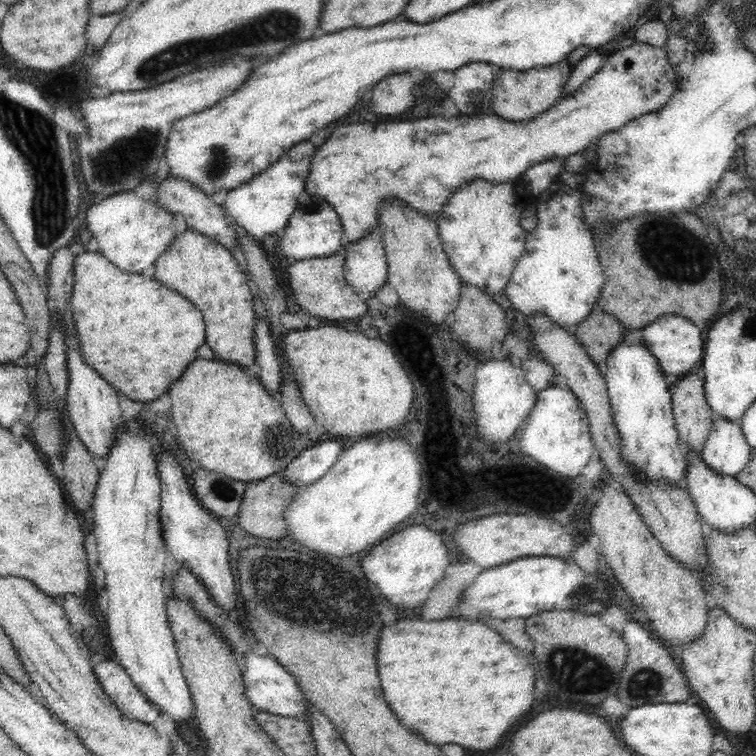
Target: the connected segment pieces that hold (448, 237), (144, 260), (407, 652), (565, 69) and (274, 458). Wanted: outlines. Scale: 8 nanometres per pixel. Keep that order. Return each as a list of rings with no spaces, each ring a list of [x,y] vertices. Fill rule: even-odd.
[[[520,178],[504,182],[488,182],[487,180],[472,180],[460,186],[456,193],[449,198],[437,216],[439,225],[439,238],[447,254],[450,264],[458,273],[461,285],[473,285],[486,294],[494,296],[504,292],[510,281],[512,270],[525,248],[526,231],[520,225],[522,212],[531,204],[530,194]]]
[[[131,191],[114,194],[94,204],[86,212],[85,219],[91,236],[98,241],[97,252],[130,274],[149,273],[160,254],[177,238],[175,219],[171,212]]]
[[[413,610],[396,626],[384,626],[378,650],[378,670],[386,700],[398,720],[432,744],[458,744],[474,750],[492,750],[534,706],[534,668],[528,662],[528,654],[480,620],[472,622],[450,616],[428,621],[422,620]]]
[[[566,61],[526,72],[500,69],[492,86],[493,114],[510,122],[526,122],[556,104],[563,96],[563,88],[572,72]]]
[[[194,360],[188,370],[184,372],[184,376],[174,382],[170,386],[170,398],[172,398],[172,420],[178,431],[178,440],[181,444],[181,448],[185,450],[191,460],[196,460],[202,468],[206,470],[212,470],[212,472],[218,474],[224,474],[228,478],[235,481],[252,482],[259,481],[263,478],[268,478],[274,474],[279,473],[282,469],[285,469],[289,462],[296,458],[311,442],[306,435],[300,434],[292,426],[292,423],[288,420],[284,407],[279,403],[278,399],[266,391],[266,387],[260,383],[258,377],[248,375],[246,369],[238,364],[226,363],[224,361],[216,362],[216,360]]]

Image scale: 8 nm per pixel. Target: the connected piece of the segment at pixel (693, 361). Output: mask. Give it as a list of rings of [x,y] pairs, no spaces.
[[[664,314],[660,318],[652,321],[642,329],[640,341],[648,347],[648,351],[654,355],[657,364],[660,365],[664,376],[674,376],[674,378],[684,377],[692,373],[694,366],[701,362],[704,354],[704,342],[702,333],[697,324],[690,322],[683,316],[677,314]]]

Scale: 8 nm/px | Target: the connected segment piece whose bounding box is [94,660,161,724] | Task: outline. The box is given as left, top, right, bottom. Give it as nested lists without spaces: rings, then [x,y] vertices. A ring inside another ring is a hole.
[[[106,660],[96,664],[94,673],[102,691],[124,718],[151,724],[161,714],[157,707],[140,693],[140,689],[132,684],[125,668],[118,665],[117,661]]]

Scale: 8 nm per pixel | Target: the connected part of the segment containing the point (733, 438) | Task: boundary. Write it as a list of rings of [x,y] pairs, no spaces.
[[[716,416],[700,453],[708,468],[735,477],[746,468],[751,450],[741,429],[741,419],[726,420]]]

